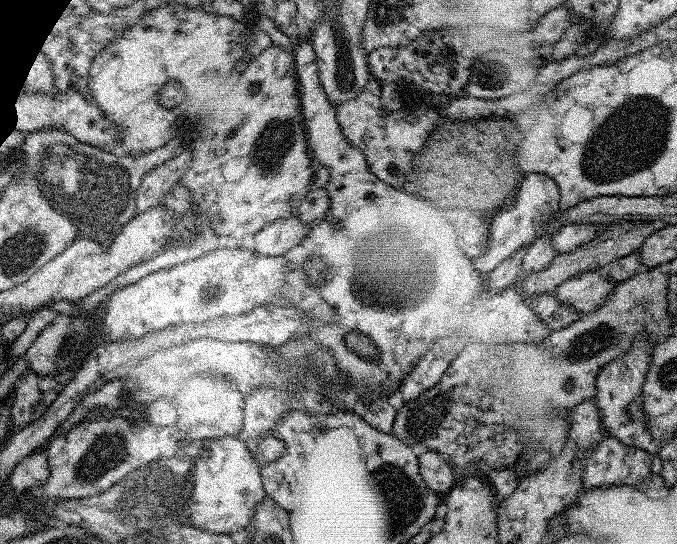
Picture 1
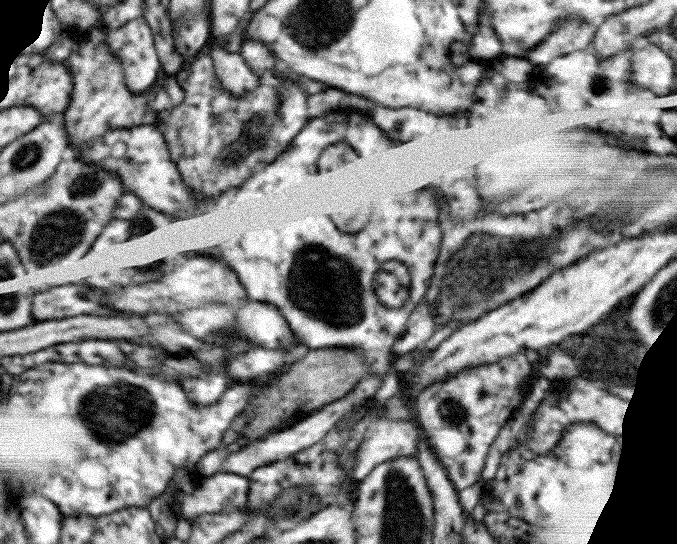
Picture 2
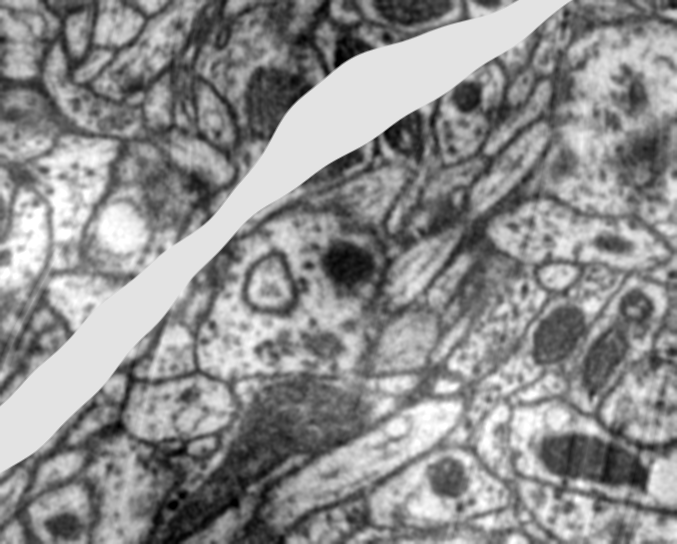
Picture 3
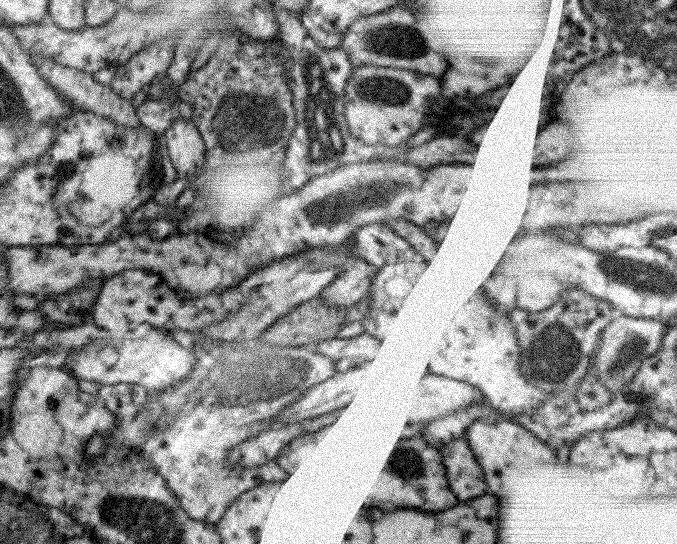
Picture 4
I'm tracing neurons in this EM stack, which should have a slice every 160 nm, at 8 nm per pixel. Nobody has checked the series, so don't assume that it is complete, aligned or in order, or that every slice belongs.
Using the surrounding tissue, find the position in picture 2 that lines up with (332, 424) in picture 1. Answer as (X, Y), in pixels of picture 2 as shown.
(377, 91)

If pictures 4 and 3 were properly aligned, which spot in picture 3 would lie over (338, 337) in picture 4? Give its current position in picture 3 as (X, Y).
(412, 369)

